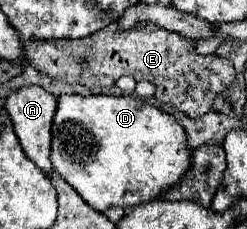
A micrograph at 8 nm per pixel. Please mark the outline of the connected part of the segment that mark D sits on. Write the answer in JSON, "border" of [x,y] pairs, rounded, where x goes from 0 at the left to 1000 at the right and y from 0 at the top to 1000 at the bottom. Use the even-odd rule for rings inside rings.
{"border":[[[263,410],[239,419],[215,524],[206,707],[247,777],[279,795],[368,908],[417,926],[441,900],[538,908],[555,891],[628,873],[749,769],[749,751],[773,734],[773,664],[757,638],[749,559],[692,498],[668,498],[579,437],[538,419]]]}

